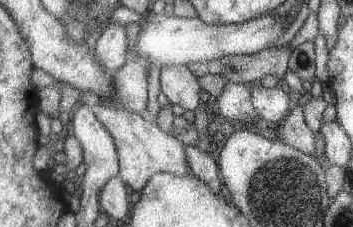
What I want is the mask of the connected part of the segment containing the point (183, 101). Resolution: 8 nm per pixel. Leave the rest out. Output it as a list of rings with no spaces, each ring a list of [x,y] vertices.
[[[186,65],[164,66],[160,69],[158,78],[159,89],[170,105],[178,104],[184,111],[193,111],[203,101],[197,77]]]

